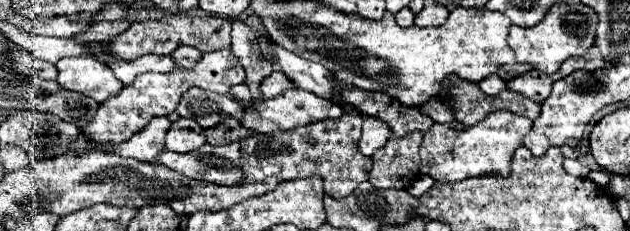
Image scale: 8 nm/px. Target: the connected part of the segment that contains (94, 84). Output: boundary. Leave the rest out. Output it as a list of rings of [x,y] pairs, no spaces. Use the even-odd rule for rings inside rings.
[[[65,57],[57,63],[57,69],[57,83],[63,89],[93,97],[97,103],[103,103],[123,89],[113,71],[105,63],[91,57]]]

